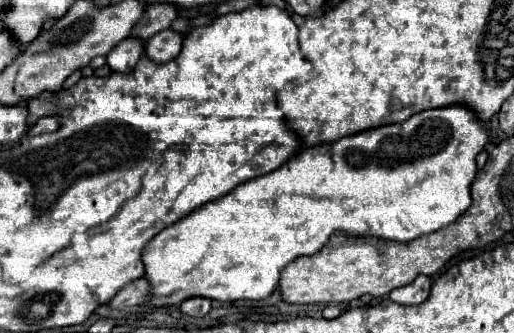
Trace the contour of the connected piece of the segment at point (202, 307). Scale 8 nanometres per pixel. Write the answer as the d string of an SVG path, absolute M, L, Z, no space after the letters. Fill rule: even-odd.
M192 297L190 301L184 301L180 305L180 311L190 317L204 317L210 313L210 309L212 309L212 301L204 297Z

